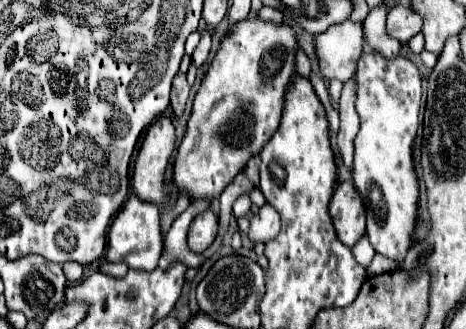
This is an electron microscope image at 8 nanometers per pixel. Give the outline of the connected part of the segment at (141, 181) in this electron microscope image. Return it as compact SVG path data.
M168 117L156 119L146 131L134 163L132 189L140 199L160 205L168 197L168 191L164 193L164 181L174 147L176 135L172 121Z

